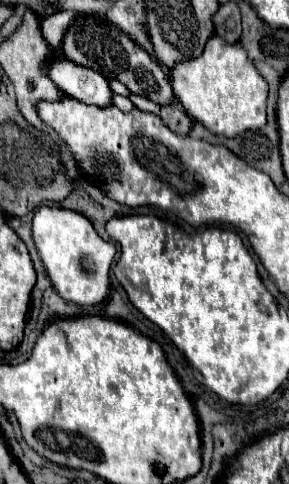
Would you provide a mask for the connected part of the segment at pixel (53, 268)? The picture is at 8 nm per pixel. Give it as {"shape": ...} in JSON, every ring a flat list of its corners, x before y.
{"shape":[[42,206,34,214,32,236,46,274,50,276,56,292,66,302,74,302,80,306,94,306,104,302,104,298,108,296,108,272,116,254,116,246,102,240,86,216,74,210]]}

